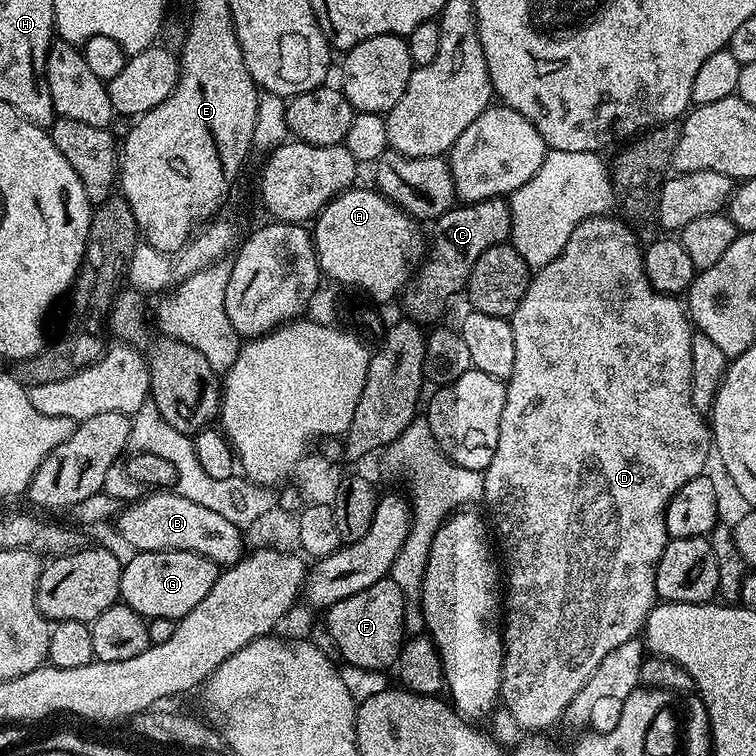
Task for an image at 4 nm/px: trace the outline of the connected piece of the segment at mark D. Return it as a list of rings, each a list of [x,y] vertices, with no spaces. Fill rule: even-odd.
[[[612,214],[592,216],[586,222],[582,222],[576,227],[574,234],[570,234],[570,242],[566,242],[562,254],[558,254],[558,258],[554,258],[554,262],[550,262],[546,267],[535,269],[534,275],[529,279],[526,294],[522,298],[522,302],[518,302],[518,310],[514,310],[514,314],[510,317],[510,323],[514,330],[514,374],[510,374],[510,378],[506,381],[506,406],[502,406],[502,422],[500,423],[500,433],[498,434],[498,446],[494,450],[494,458],[490,458],[490,466],[483,471],[484,498],[482,504],[483,507],[488,507],[486,516],[490,521],[491,527],[495,531],[497,528],[501,532],[498,552],[502,557],[502,580],[506,585],[506,591],[502,596],[504,665],[502,666],[502,682],[500,683],[500,700],[503,707],[508,708],[510,713],[514,714],[515,721],[520,729],[528,730],[530,728],[530,732],[534,734],[543,733],[545,731],[543,728],[552,728],[555,724],[559,725],[563,721],[564,712],[570,706],[570,702],[574,702],[578,690],[582,690],[582,686],[586,686],[586,682],[590,682],[590,674],[594,674],[594,670],[598,670],[598,666],[602,666],[602,658],[606,658],[606,654],[610,654],[610,650],[614,650],[614,646],[622,646],[622,642],[630,642],[641,635],[644,623],[648,621],[648,616],[652,613],[652,609],[658,600],[656,594],[656,563],[662,558],[662,550],[667,546],[670,539],[666,530],[666,522],[664,521],[666,506],[670,502],[670,498],[674,498],[674,494],[678,494],[678,490],[682,490],[682,486],[686,486],[686,482],[690,482],[690,478],[698,478],[705,475],[707,468],[704,467],[708,464],[708,455],[711,457],[714,452],[709,425],[706,423],[705,417],[697,412],[694,402],[688,393],[690,382],[692,381],[692,375],[690,374],[690,342],[694,335],[694,328],[690,323],[690,317],[685,305],[677,297],[668,296],[665,292],[656,292],[654,286],[650,286],[650,282],[646,278],[646,270],[644,269],[642,244],[636,241],[635,234],[622,221],[615,220],[614,217],[615,215]]]

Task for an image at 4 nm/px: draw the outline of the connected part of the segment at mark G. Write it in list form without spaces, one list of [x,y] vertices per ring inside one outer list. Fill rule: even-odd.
[[[136,552],[120,570],[120,600],[148,620],[180,620],[210,594],[221,569],[193,552]]]

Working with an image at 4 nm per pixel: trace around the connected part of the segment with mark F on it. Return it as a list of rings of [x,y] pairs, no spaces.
[[[385,578],[374,582],[374,586],[366,586],[366,590],[358,590],[358,594],[350,594],[350,598],[342,598],[342,602],[334,602],[334,606],[326,609],[326,627],[332,636],[334,648],[340,651],[344,664],[353,664],[365,670],[384,672],[397,663],[400,650],[405,644],[404,631],[404,595],[398,590],[398,582]]]

